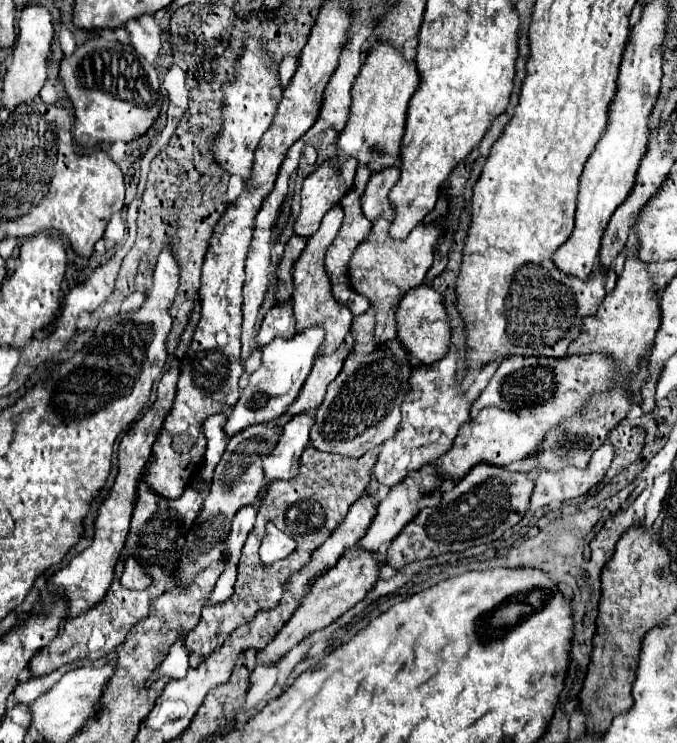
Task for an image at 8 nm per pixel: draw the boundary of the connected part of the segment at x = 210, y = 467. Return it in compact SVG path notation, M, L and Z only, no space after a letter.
M214 415L214 417L210 417L208 423L204 423L208 447L206 447L206 457L204 457L204 463L202 463L200 477L206 485L211 484L212 473L214 473L214 469L220 461L220 455L224 453L224 447L226 447L226 435L224 435L224 429L222 429L224 419L226 419L226 415Z

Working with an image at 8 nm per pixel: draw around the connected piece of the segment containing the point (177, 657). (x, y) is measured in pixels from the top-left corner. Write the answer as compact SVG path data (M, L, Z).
M180 637L172 649L168 651L166 659L156 667L156 671L152 673L152 677L148 679L148 683L152 685L154 681L168 677L168 679L184 679L188 671L188 651L184 647L184 637Z

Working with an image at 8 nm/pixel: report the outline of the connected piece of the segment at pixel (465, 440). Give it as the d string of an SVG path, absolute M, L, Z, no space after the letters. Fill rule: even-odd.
M580 355L580 357L506 357L500 367L496 369L494 377L490 379L486 391L480 393L478 401L470 407L470 421L460 427L458 437L454 439L454 445L450 451L446 451L440 459L436 459L432 465L436 467L436 473L442 479L462 479L472 467L478 463L488 463L496 467L506 467L518 459L526 459L534 453L534 449L540 445L540 439L558 425L564 417L572 415L574 411L584 409L584 403L590 395L596 391L604 391L612 383L612 375L616 373L616 365L610 359L604 359L604 355Z

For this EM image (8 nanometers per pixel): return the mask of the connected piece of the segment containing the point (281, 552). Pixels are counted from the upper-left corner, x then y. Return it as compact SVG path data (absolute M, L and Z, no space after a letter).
M272 523L266 525L266 533L264 533L264 539L260 543L260 561L264 565L272 565L274 561L288 557L294 549L296 549L296 541L292 537L284 535Z

